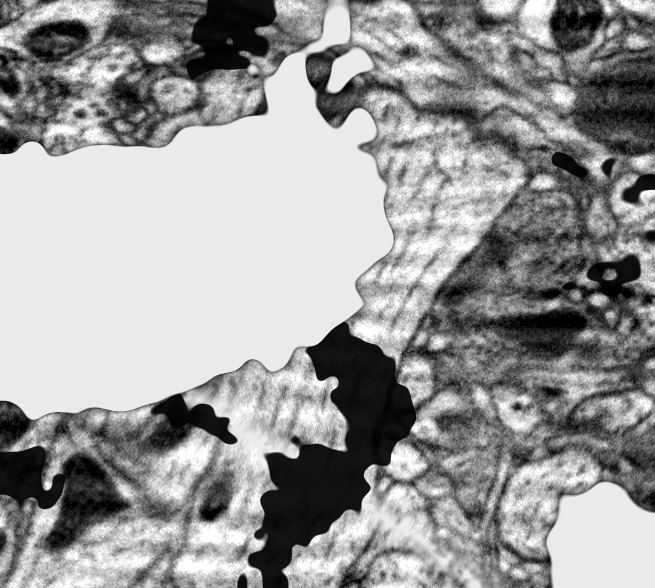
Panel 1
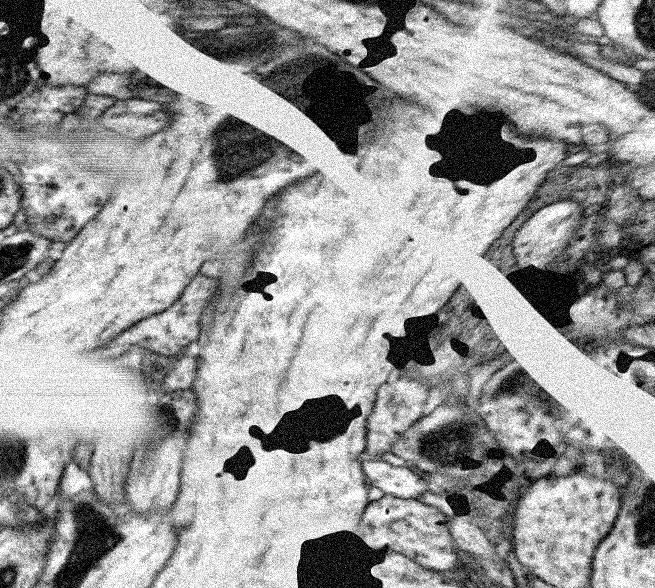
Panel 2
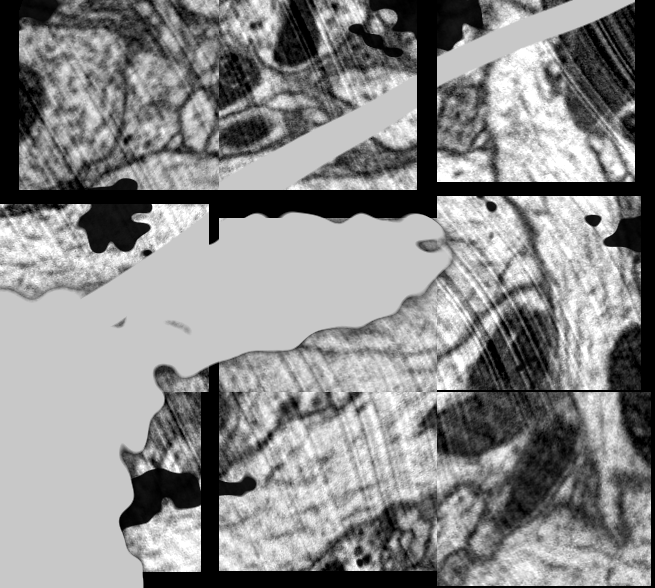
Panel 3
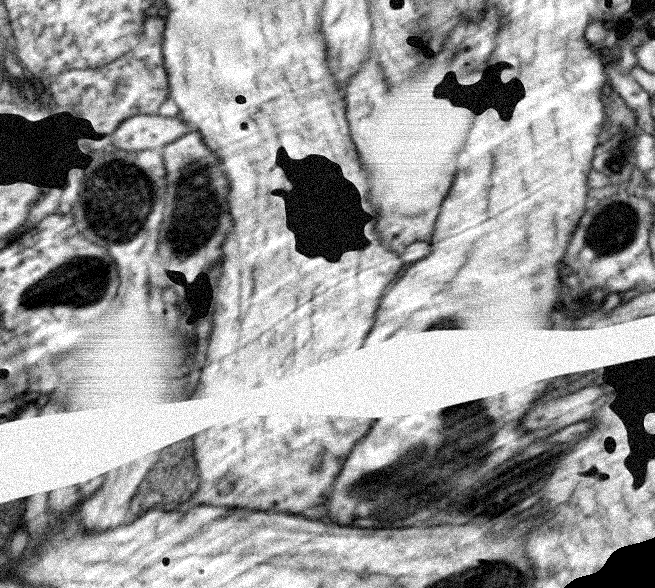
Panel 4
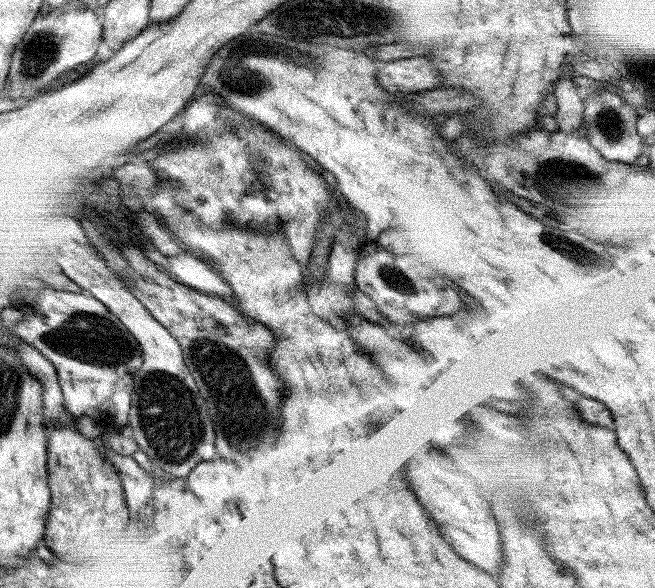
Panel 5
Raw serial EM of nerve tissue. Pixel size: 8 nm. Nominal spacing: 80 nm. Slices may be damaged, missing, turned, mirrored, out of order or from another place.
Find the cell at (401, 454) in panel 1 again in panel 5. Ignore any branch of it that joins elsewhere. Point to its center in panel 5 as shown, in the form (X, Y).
(206, 480)

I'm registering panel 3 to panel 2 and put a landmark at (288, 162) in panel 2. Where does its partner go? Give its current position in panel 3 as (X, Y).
(460, 380)

